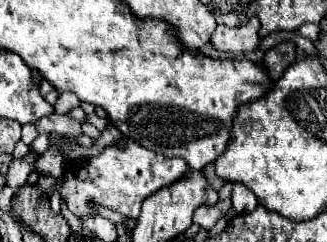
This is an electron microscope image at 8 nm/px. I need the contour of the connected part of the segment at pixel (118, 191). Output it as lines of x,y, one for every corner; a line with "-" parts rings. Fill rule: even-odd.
125,140
123,146
111,144
107,146
99,156
85,162
85,166
79,166
75,170
75,164
67,166
65,176
61,178
61,198
67,202
69,210
75,216
91,214
87,208
87,202
95,202
101,206
107,206
127,218
137,218
141,212
141,202
157,192
159,188
179,180
189,172
189,166
181,158
167,158
159,156
141,144
135,144
133,140

